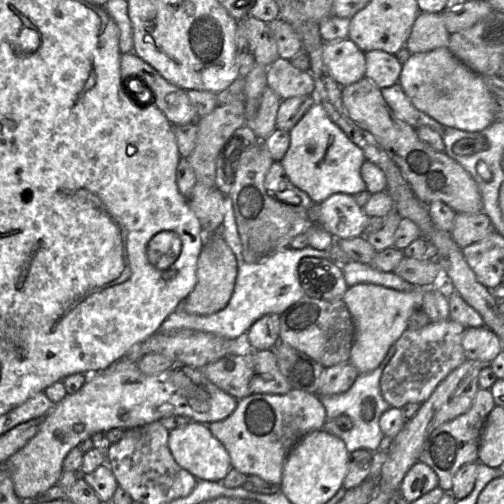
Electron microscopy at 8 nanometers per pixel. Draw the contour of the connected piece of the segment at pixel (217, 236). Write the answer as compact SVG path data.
M220 232L205 235L205 241L197 261L196 276L195 287L180 304L180 308L176 310L194 315L210 315L224 309L234 291L237 261Z

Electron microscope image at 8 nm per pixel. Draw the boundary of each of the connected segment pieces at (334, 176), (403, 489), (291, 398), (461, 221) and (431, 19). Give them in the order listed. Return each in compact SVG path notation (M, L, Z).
M316 101L291 129L289 148L280 161L289 181L304 191L313 203L320 204L335 193L354 195L367 190L360 169L366 160L363 151L336 125L320 102Z
M418 461L403 478L398 493L411 503L438 486L439 479L436 473L428 465Z
M294 390L286 394L251 394L238 400L234 412L227 418L208 424L209 430L227 450L232 468L246 475L256 475L276 485L282 481L285 459L295 444L306 434L320 430L326 422L326 410L317 393Z
M483 212L456 213L450 235L460 248L485 238L495 231L490 218Z
M420 12L412 26L405 47L411 54L448 47L448 32L441 13Z

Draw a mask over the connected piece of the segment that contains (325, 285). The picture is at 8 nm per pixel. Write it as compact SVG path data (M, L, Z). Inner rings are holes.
M304 257L298 265L299 282L305 294L327 301L343 299L348 286L339 264L332 259Z

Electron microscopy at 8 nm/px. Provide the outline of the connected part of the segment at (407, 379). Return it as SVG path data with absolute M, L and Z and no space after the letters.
M452 319L429 322L418 330L406 329L396 341L396 351L380 379L383 398L391 407L426 401L439 383L467 359L462 347L466 328Z

